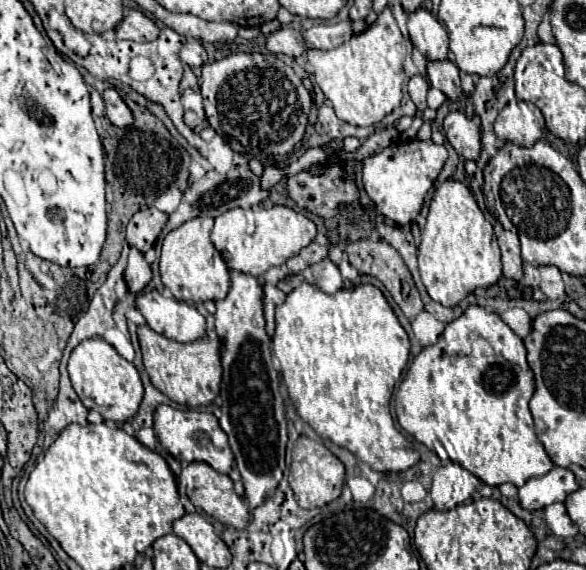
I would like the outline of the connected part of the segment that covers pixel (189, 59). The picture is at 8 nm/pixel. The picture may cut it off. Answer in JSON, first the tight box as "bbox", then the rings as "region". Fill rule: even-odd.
{"bbox":[180,40,206,68],"region":[[[196,40],[186,42],[186,46],[182,46],[182,50],[180,50],[180,60],[184,64],[188,64],[190,68],[200,68],[206,62],[206,50]]]}

